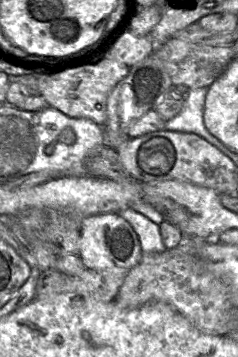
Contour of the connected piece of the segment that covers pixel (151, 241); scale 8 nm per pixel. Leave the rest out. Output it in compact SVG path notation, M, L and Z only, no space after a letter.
M131 207L120 211L118 214L131 225L138 235L144 254L161 253L167 249L161 238L160 225Z

